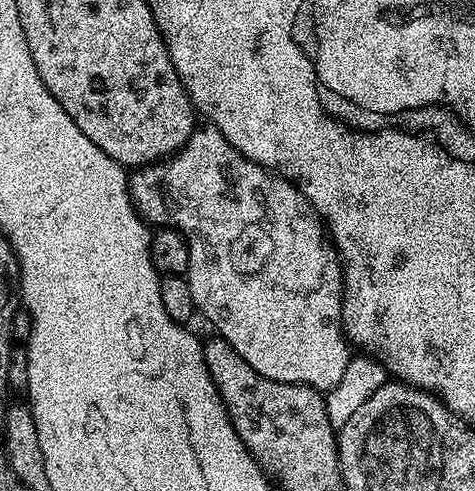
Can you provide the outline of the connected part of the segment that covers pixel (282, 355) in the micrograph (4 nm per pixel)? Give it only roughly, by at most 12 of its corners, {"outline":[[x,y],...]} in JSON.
{"outline":[[210,123],[130,174],[196,310],[265,379],[353,356],[310,203]]}

